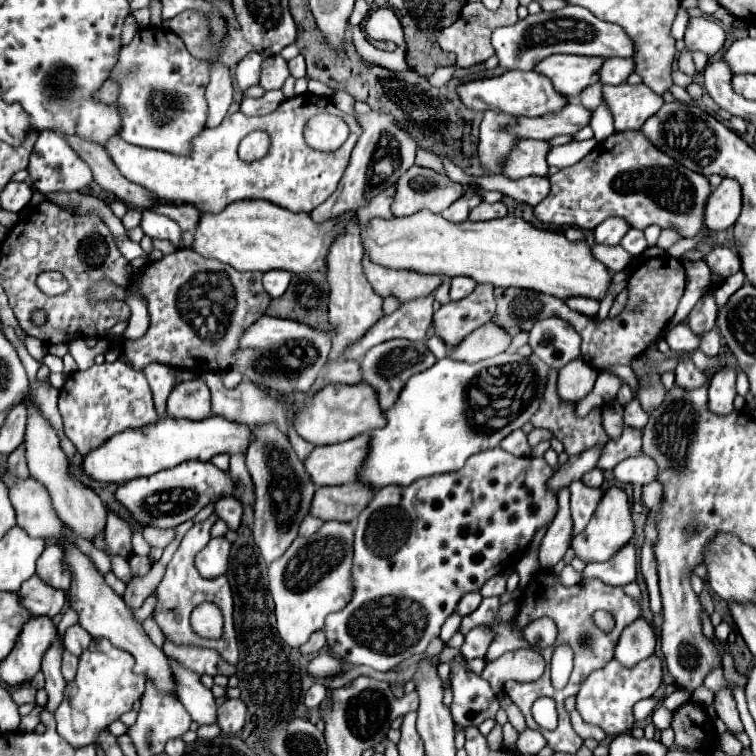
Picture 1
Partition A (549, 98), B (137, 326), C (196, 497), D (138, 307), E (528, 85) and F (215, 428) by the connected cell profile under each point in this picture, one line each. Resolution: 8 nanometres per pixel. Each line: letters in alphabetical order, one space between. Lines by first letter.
A E
B D
C
F

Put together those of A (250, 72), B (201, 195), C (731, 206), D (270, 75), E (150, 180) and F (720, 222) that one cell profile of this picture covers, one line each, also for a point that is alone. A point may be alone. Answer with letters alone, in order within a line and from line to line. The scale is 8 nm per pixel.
A
B E
C F
D

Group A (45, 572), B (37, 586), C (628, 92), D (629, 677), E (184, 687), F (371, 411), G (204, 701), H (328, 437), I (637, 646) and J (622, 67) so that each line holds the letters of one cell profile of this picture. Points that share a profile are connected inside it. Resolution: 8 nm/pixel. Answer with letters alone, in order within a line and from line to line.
A
B
C
D
E G
F H
I
J

